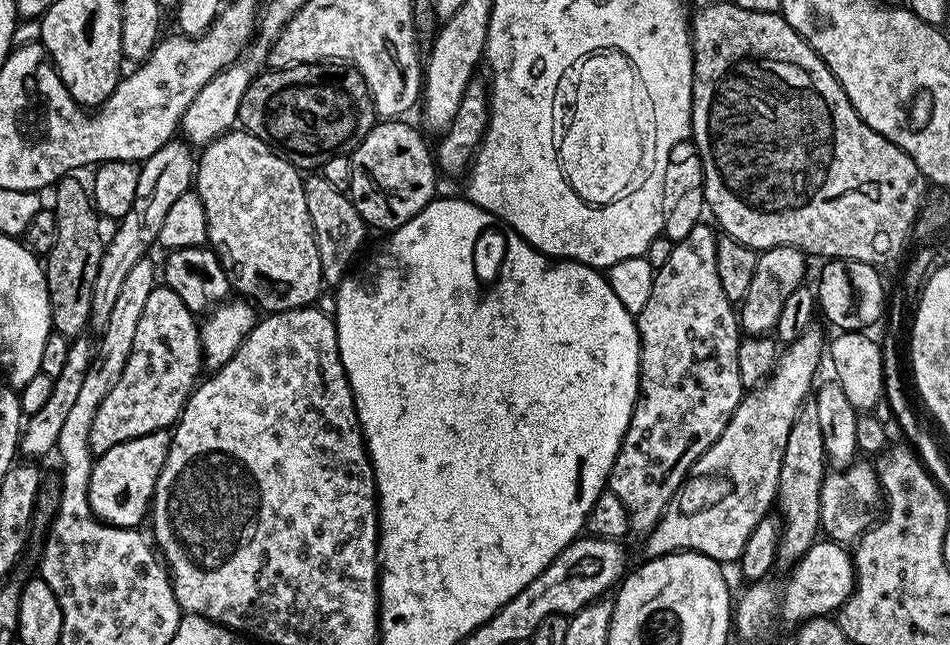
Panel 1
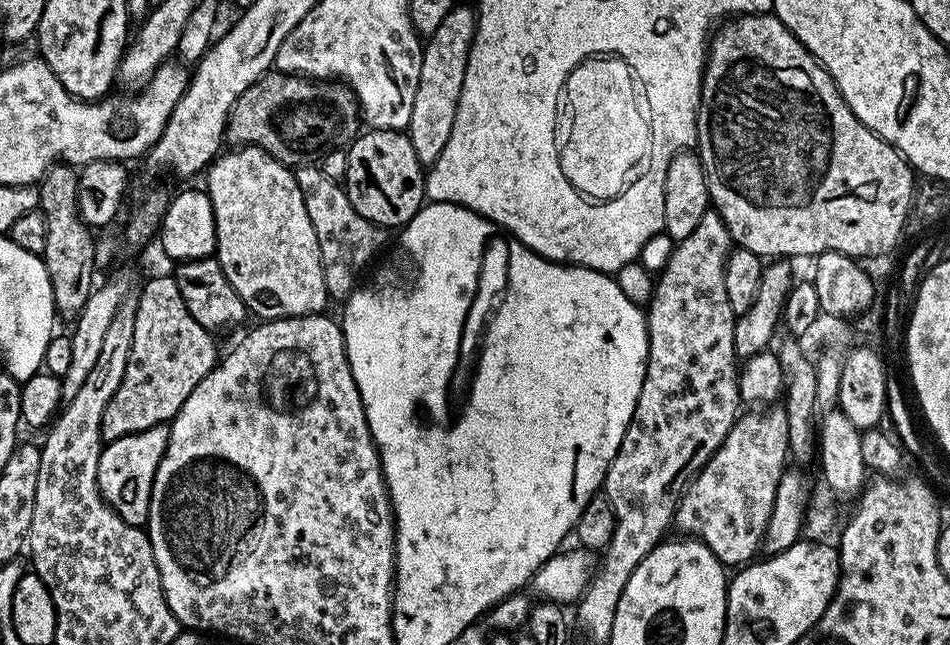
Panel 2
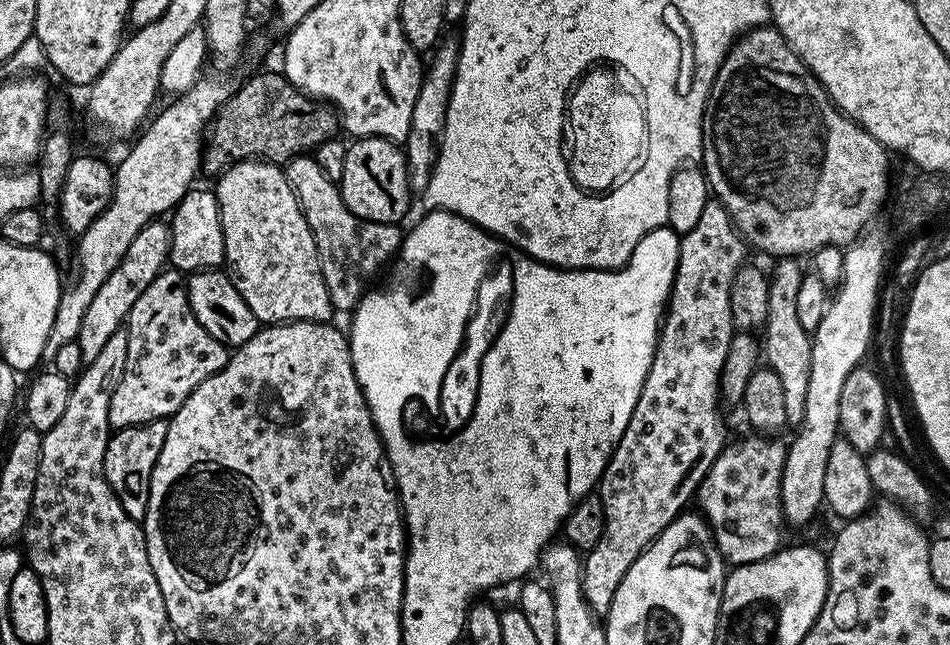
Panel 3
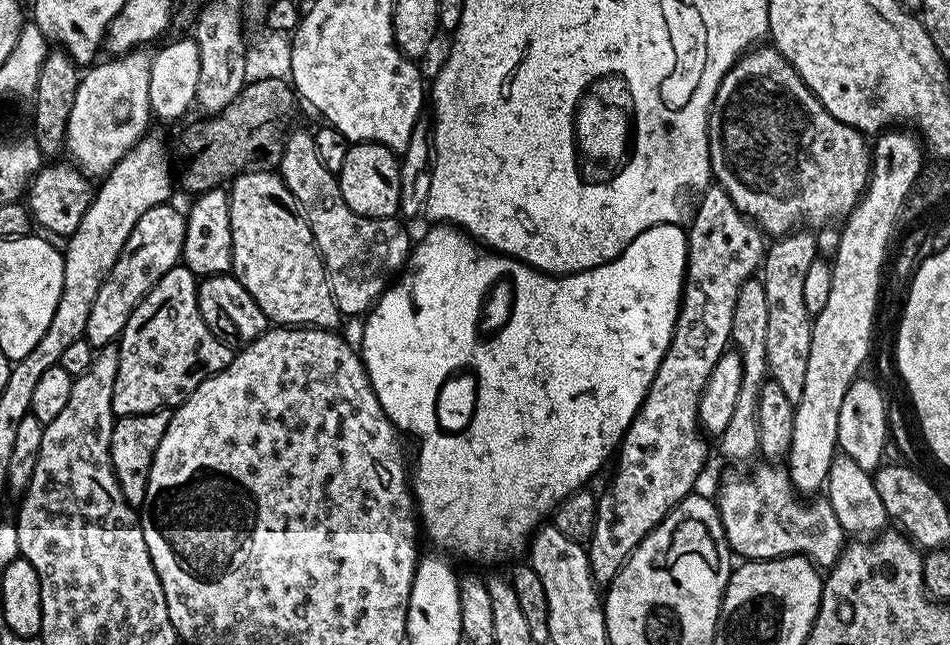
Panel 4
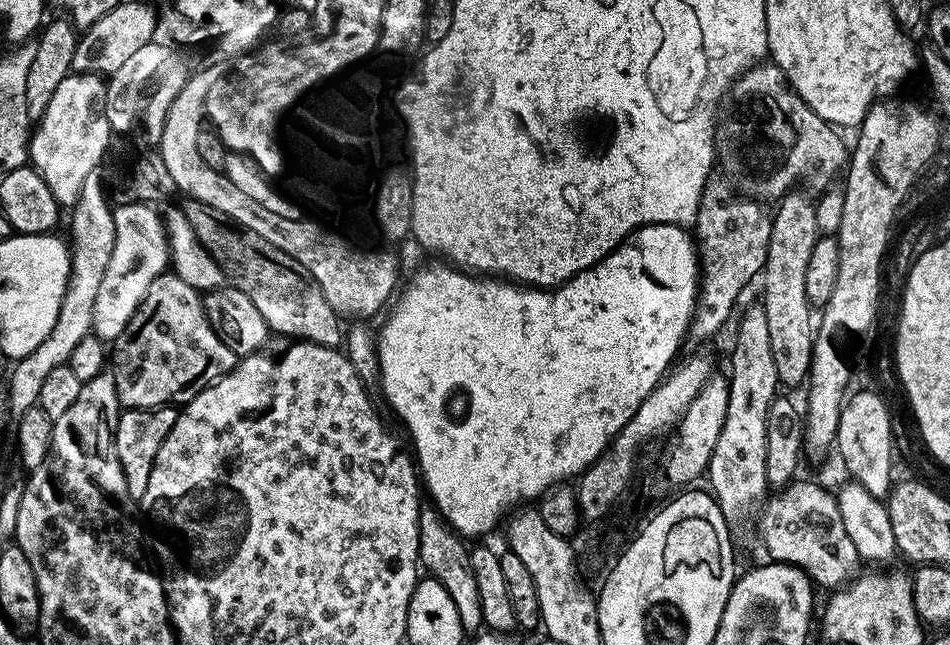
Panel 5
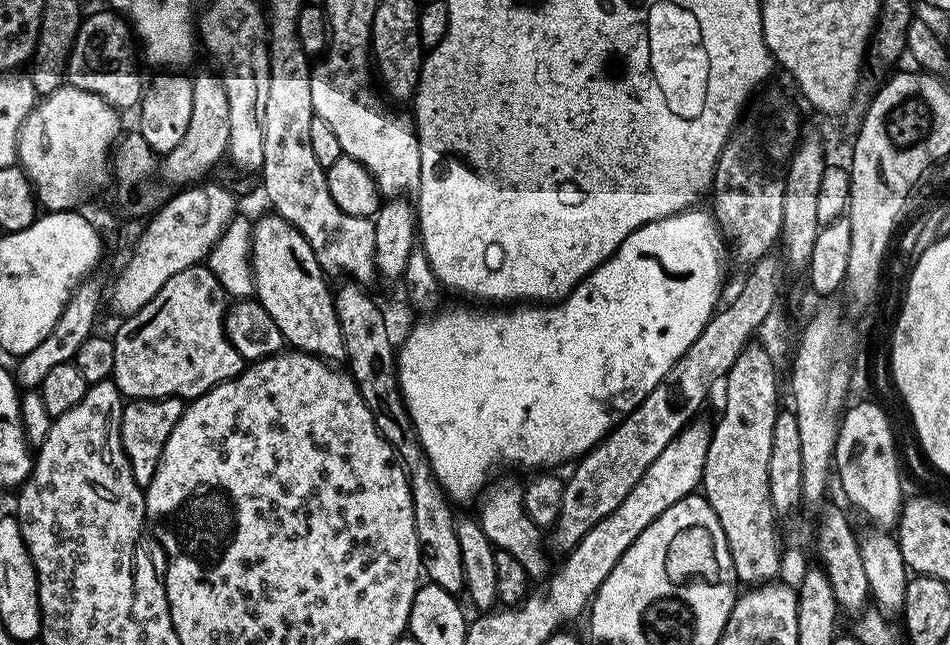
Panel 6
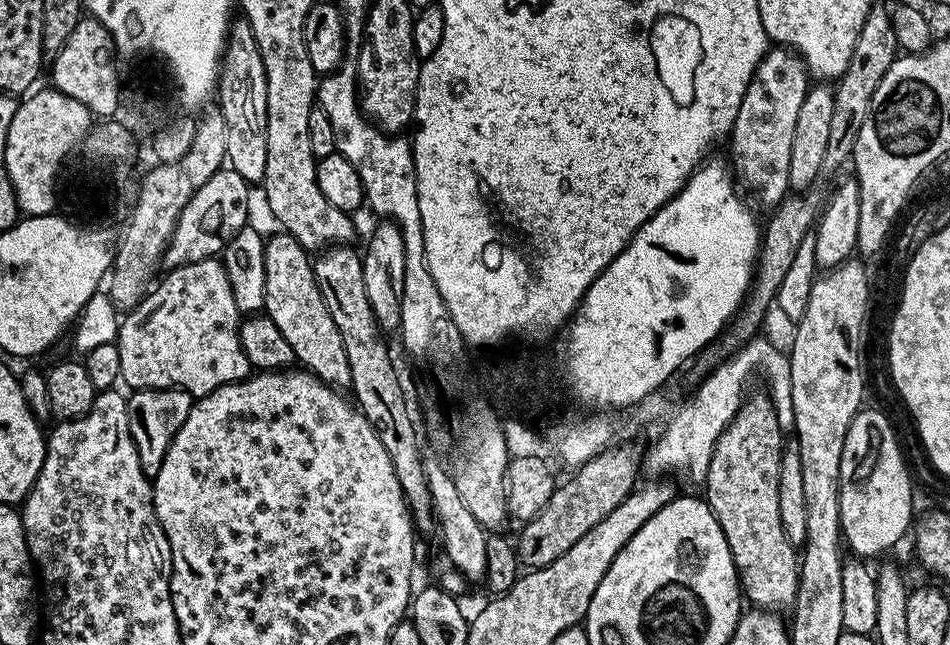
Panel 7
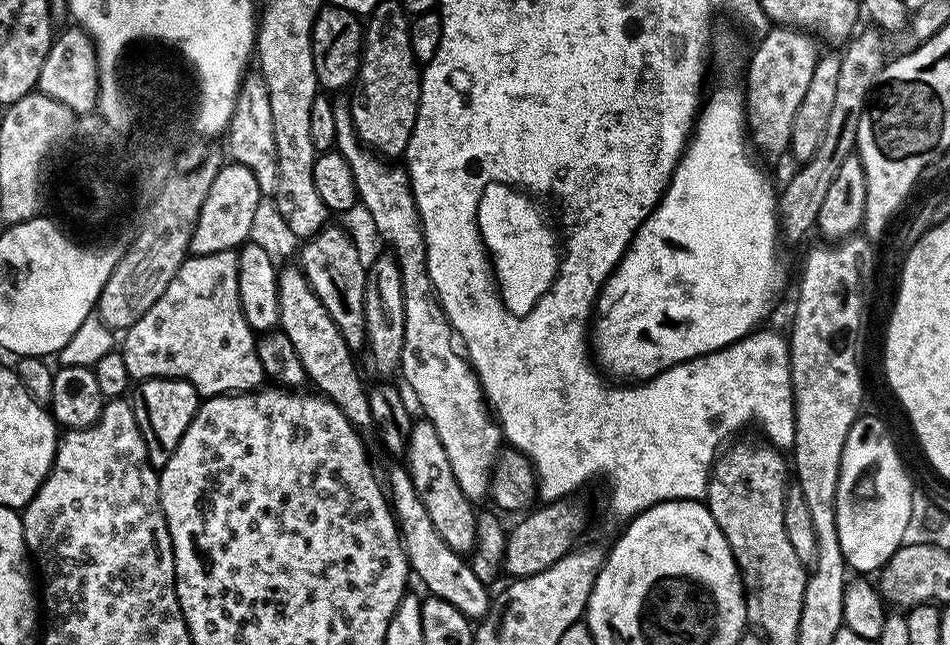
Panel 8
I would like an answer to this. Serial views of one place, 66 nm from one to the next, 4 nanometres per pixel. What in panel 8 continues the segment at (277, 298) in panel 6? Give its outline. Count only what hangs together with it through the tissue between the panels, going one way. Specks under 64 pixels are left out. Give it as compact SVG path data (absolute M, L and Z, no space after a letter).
M281 267L278 272L277 282L278 306L280 307L279 331L294 342L294 350L298 350L298 358L302 358L302 366L306 370L310 384L313 384L315 391L324 396L361 433L368 434L373 431L374 425L370 414L370 402L366 391L366 384L360 381L360 372L352 361L353 349L338 334L338 326L334 326L334 318L326 314L326 306L318 302L314 290L306 282L303 272L299 267Z

